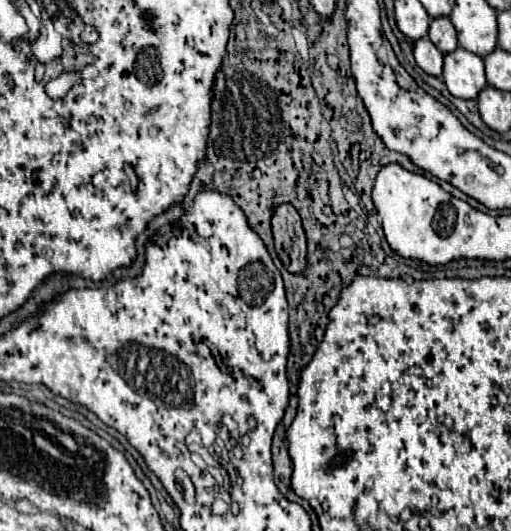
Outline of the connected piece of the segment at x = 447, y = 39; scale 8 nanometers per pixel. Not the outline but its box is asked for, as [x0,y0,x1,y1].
[429,18,457,54]

